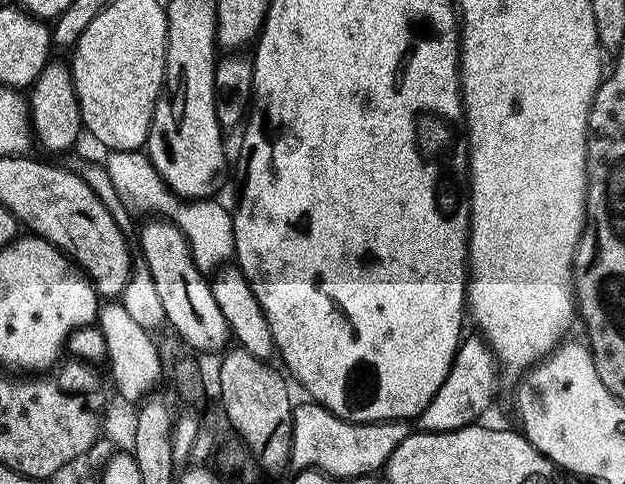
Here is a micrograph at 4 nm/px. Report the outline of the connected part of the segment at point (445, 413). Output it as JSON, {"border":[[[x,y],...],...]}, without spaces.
{"border":[[[466,336],[457,349],[452,367],[443,385],[436,391],[436,397],[429,403],[427,409],[419,415],[415,425],[422,431],[455,431],[461,427],[474,424],[491,405],[497,391],[497,375],[499,365],[493,351],[480,336]]]}

